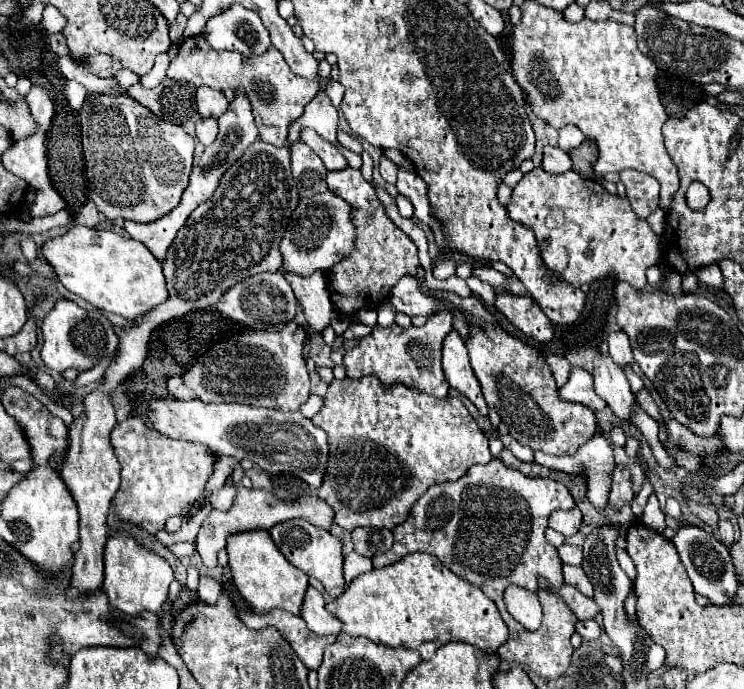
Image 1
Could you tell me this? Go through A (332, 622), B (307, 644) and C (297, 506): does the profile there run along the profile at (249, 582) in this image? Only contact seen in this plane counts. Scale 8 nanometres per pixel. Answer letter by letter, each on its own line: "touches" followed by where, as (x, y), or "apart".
A: touches (303, 600)
B: touches (279, 609)
C: touches (244, 531)

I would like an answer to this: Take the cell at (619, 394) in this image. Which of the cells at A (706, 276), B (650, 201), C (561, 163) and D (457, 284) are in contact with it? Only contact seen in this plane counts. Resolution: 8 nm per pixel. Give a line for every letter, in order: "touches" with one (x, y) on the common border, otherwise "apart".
A: apart
B: apart
C: apart
D: apart

